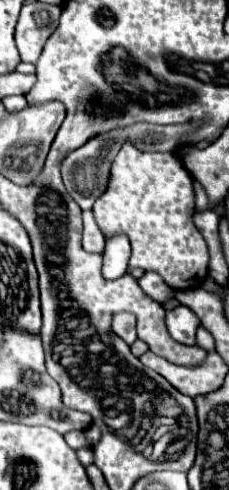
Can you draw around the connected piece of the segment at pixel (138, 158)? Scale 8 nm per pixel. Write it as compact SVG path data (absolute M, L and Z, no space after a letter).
M124 143L112 163L108 189L94 203L94 217L104 239L110 239L118 233L130 239L132 257L128 261L128 269L142 267L144 271L156 271L170 287L188 289L200 287L208 275L208 245L192 221L194 203L194 181L174 153L142 153L132 143Z

